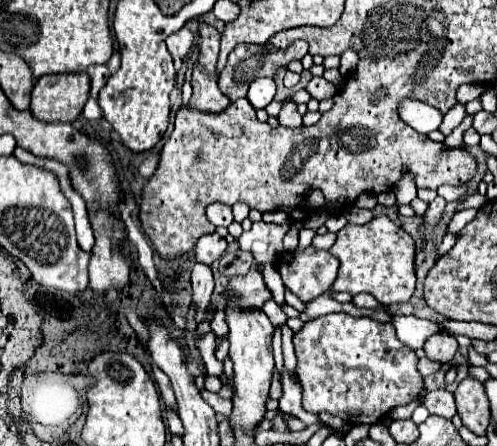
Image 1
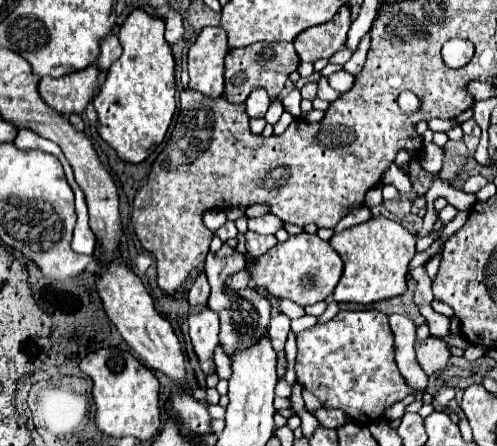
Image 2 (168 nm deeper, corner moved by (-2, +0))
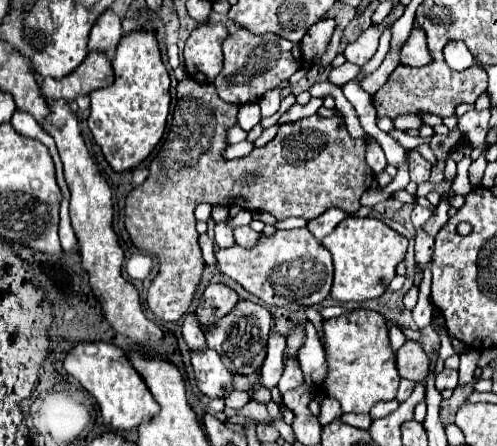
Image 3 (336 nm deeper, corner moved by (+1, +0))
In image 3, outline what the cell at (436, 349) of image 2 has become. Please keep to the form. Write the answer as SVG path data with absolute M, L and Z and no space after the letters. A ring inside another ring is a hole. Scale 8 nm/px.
M407 340L397 352L397 372L405 380L425 380L429 372L429 356L417 342Z

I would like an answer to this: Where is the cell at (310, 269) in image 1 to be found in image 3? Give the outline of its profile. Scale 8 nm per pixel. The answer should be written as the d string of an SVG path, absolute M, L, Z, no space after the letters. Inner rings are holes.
M307 228L281 230L273 236L261 234L253 248L243 248L239 244L219 248L215 258L223 274L239 282L249 294L261 298L269 306L315 306L331 292L333 260L325 246L321 246Z

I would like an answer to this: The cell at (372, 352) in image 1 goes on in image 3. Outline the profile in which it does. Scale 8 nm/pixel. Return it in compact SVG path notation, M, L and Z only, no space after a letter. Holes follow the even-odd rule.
M353 310L339 318L323 322L325 356L329 376L321 384L325 396L339 400L343 412L369 414L371 406L381 400L393 400L399 386L395 354L387 336L387 320L373 310Z

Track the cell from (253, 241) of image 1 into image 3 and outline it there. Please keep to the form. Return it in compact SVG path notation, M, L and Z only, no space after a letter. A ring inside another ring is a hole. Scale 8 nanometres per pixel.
M237 226L233 230L233 238L241 246L253 246L253 242L257 242L257 236L261 236L261 234L255 232L255 230L251 230L249 226Z

